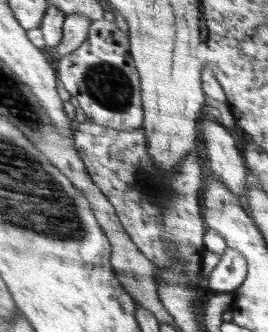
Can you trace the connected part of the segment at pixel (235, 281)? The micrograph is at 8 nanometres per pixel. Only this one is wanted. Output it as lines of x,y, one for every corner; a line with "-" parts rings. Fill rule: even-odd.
226,248
208,277
206,286
214,292
236,290
247,276
247,262
239,250

